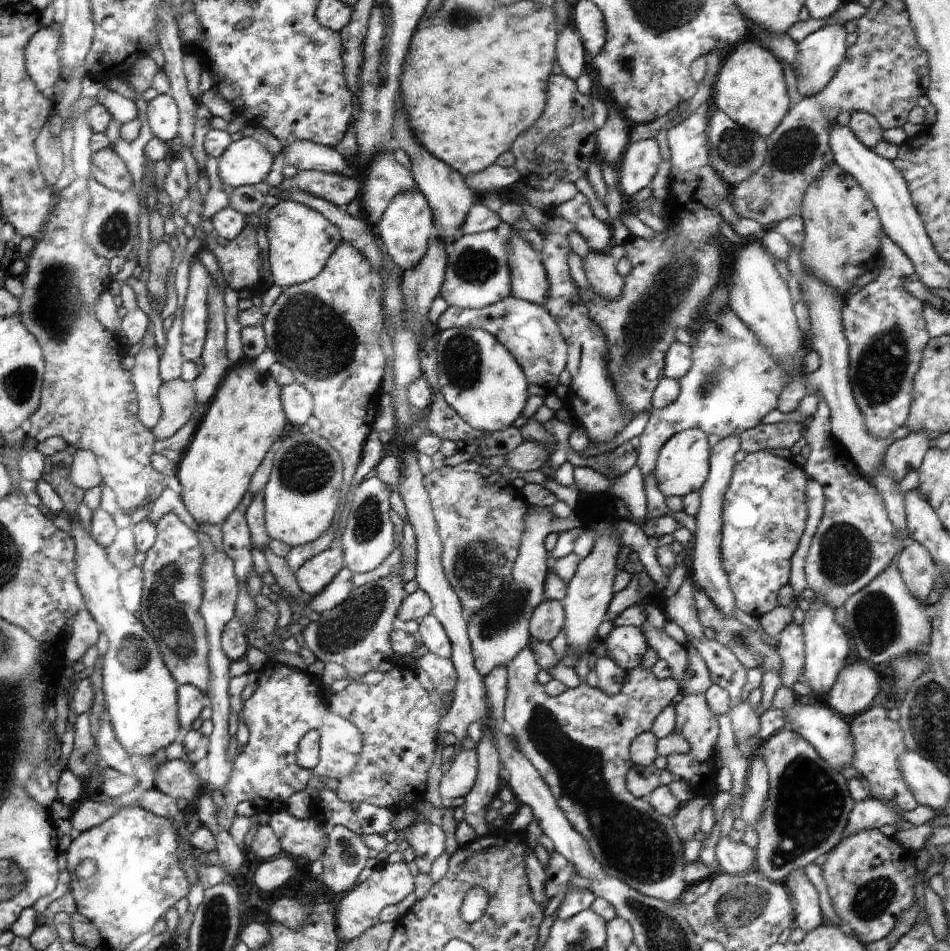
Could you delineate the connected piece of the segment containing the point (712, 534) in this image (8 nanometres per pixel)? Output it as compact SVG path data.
M738 435L720 439L712 448L711 474L706 484L699 490L701 503L695 516L697 528L692 544L694 560L692 560L693 576L691 579L710 597L710 600L713 600L714 606L720 612L730 616L733 616L736 610L735 598L730 590L728 575L722 566L720 547L723 502L727 488L731 484L731 476L735 472L734 454L738 450L742 450L742 439Z

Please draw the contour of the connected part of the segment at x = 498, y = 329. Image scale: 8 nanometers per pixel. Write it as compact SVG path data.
M513 294L482 309L449 306L436 323L439 331L452 327L488 331L510 351L524 371L528 394L542 396L542 398L556 390L559 385L558 376L564 368L567 368L566 352L570 352L570 347L564 342L565 338L562 338L563 334L560 334L558 325L555 317L545 306L528 302Z

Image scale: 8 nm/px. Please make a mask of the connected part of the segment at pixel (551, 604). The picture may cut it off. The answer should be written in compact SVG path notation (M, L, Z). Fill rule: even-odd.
M544 599L534 609L529 620L529 633L532 639L543 643L554 640L554 637L565 626L565 610L559 599Z

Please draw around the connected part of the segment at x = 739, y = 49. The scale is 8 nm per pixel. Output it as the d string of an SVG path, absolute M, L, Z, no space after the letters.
M755 39L734 48L716 74L712 90L713 109L725 112L748 131L763 137L770 136L791 110L780 62Z

